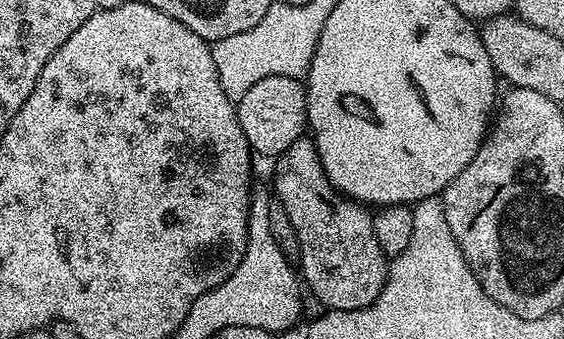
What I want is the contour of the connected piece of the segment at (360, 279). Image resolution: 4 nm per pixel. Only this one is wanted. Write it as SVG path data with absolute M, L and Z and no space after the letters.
M303 138L292 142L288 150L284 150L273 161L274 188L273 195L283 204L285 213L296 232L299 250L296 257L300 265L300 276L308 289L309 295L319 301L326 310L360 310L372 302L380 294L388 275L388 257L380 250L380 242L376 242L374 218L371 209L357 200L343 196L335 190L328 174L324 174L324 166L318 157L313 139Z

